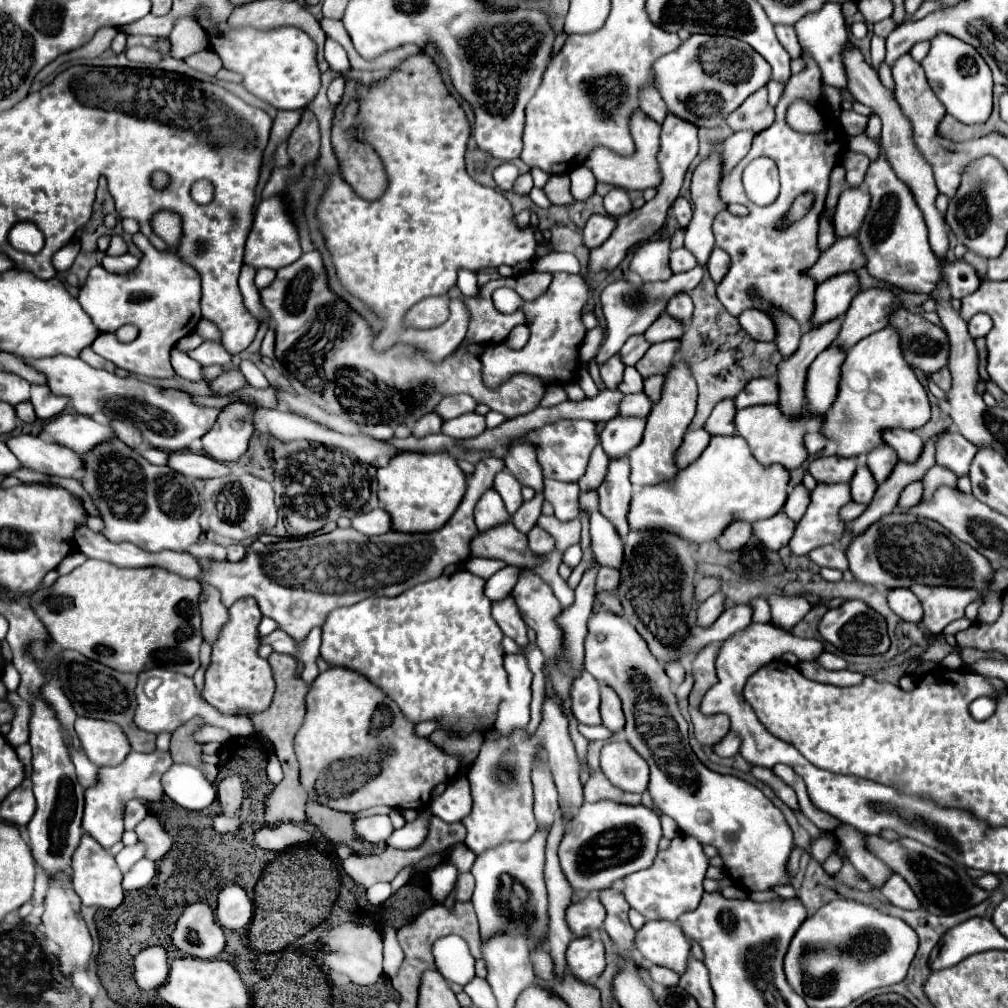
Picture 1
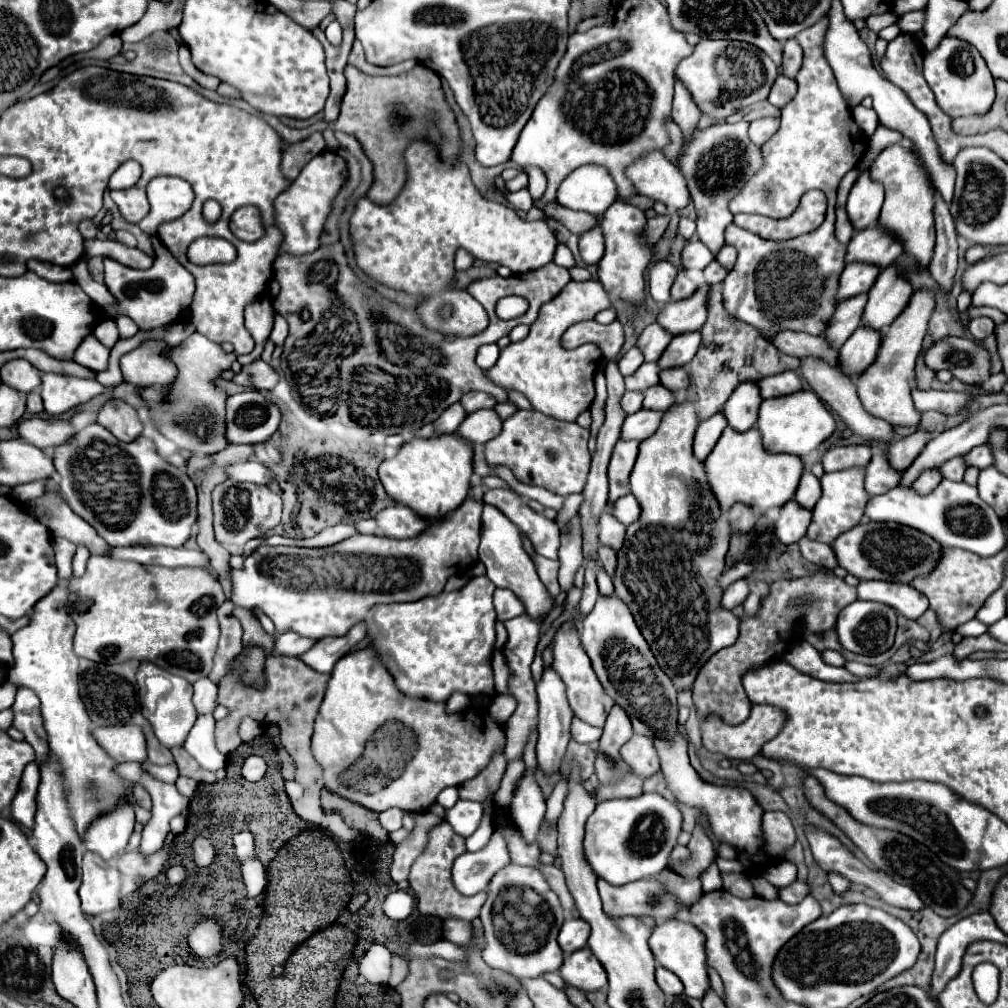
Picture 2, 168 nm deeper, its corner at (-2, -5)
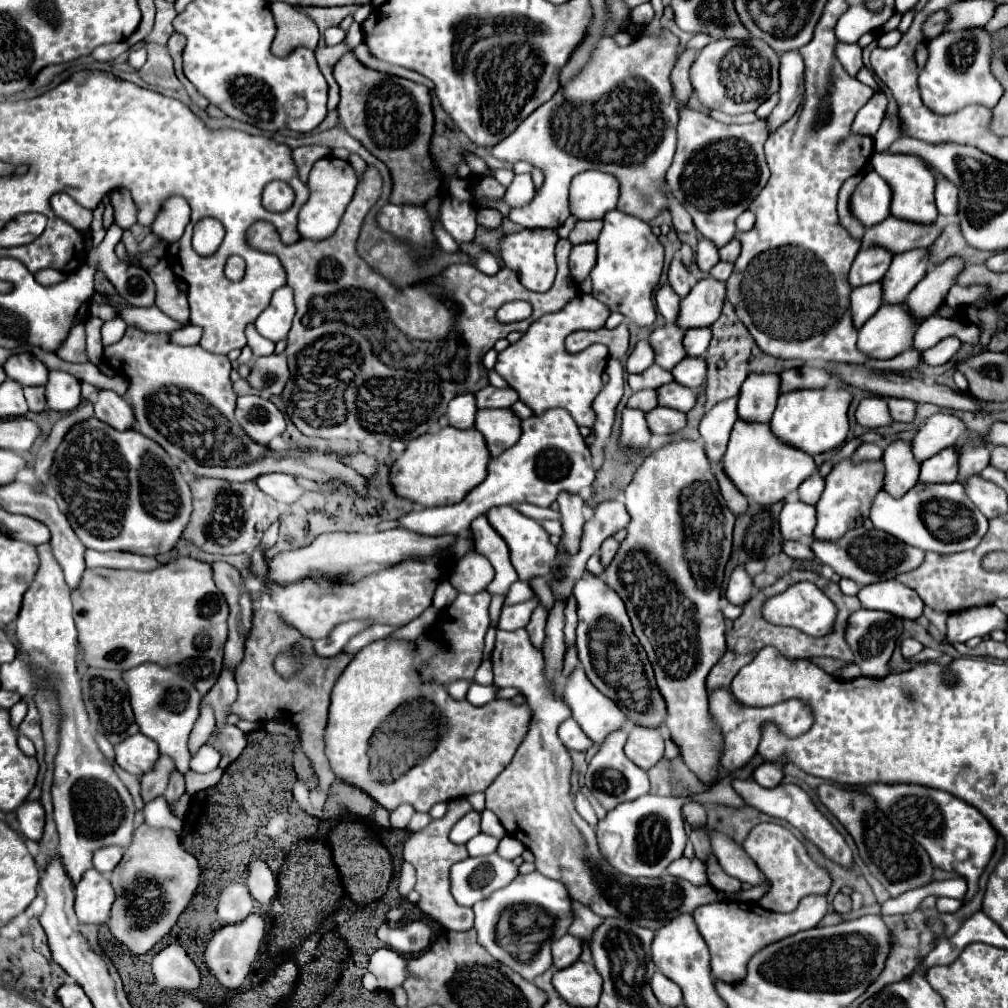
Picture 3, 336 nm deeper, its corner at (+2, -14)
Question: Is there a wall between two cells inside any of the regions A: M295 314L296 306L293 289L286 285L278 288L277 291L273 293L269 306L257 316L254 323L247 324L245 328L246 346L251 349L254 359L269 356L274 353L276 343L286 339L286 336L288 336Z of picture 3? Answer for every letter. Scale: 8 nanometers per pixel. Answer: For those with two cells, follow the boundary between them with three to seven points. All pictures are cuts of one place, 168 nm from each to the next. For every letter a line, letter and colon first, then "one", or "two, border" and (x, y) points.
A: two, border (254, 323), (255, 330), (259, 334), (275, 343)

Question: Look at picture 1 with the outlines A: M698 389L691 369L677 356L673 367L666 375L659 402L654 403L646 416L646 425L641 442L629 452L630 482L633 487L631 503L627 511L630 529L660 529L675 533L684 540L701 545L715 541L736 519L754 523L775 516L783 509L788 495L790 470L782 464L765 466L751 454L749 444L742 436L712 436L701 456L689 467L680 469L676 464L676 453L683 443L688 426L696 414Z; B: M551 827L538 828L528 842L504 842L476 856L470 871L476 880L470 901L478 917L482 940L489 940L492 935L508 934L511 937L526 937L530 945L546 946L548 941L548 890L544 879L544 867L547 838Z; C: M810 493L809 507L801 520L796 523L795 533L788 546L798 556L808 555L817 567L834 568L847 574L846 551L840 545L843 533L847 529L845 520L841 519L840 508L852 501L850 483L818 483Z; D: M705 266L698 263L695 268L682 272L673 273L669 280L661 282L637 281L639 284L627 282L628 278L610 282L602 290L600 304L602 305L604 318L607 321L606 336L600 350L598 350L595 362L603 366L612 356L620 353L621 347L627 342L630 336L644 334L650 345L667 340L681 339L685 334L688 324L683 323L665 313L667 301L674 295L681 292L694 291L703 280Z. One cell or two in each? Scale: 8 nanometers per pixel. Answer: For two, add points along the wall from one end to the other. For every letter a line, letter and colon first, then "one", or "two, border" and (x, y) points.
A: two, border (679, 468), (674, 477), (669, 481), (634, 488)
B: one
C: two, border (839, 544), (819, 545), (807, 554)
D: two, border (664, 313), (653, 323), (644, 333)

